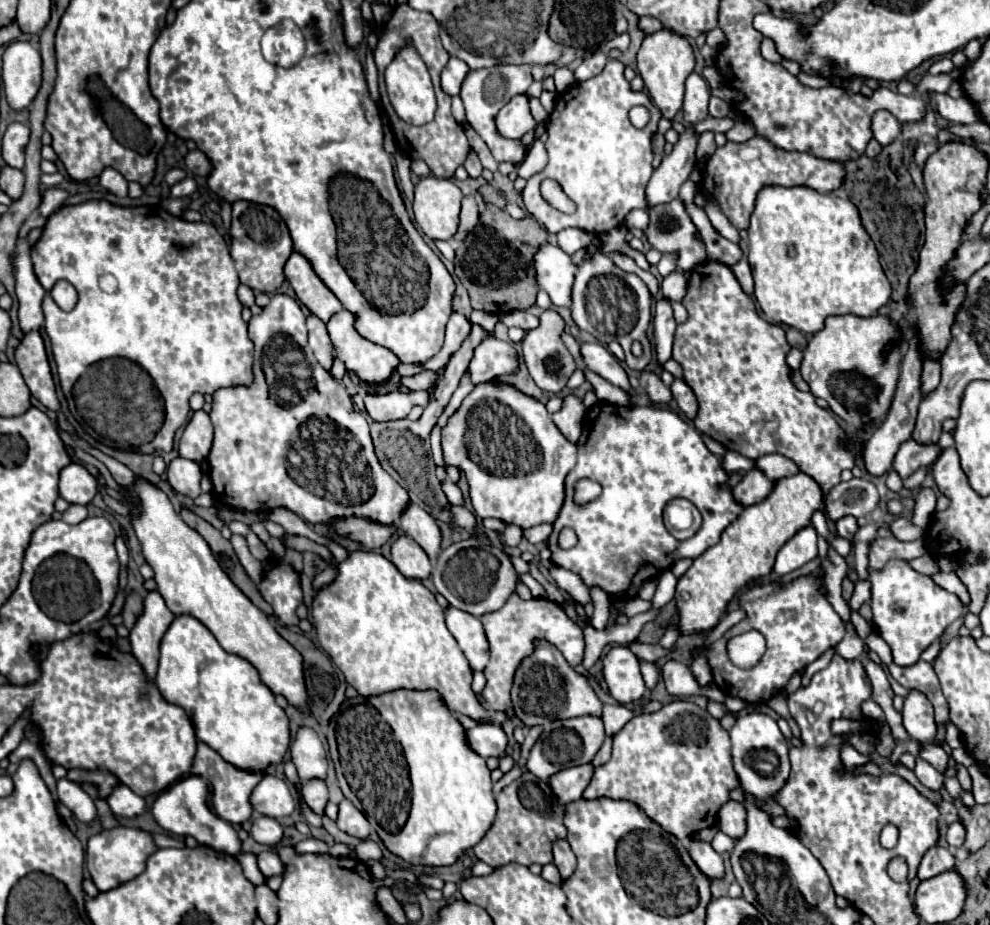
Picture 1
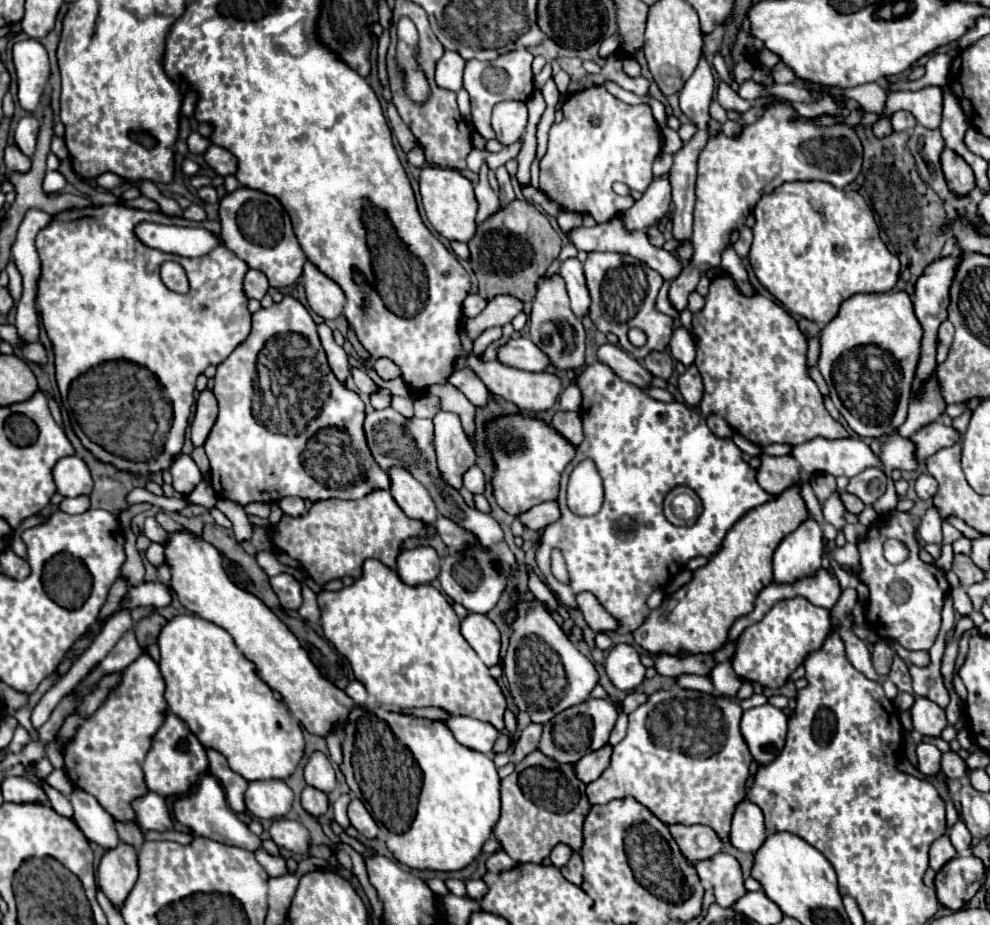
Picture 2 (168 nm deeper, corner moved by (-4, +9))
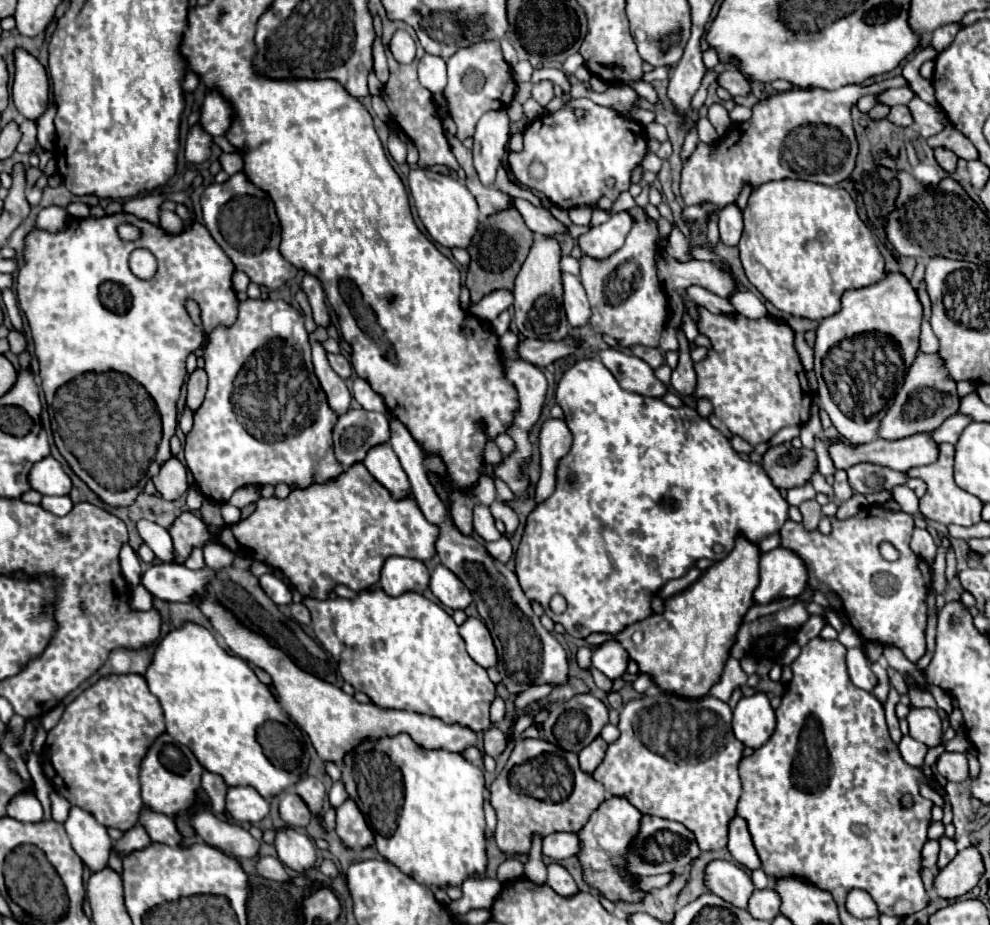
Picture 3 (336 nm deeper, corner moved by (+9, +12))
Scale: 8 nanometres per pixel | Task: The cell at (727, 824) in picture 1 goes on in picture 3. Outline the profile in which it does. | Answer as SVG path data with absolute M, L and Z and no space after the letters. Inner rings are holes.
M736 816L736 818L730 822L728 850L730 850L732 858L734 858L738 864L746 866L748 870L760 868L760 860L758 860L756 848L754 848L754 844L752 844L748 826L746 826L746 822L744 822L740 816Z

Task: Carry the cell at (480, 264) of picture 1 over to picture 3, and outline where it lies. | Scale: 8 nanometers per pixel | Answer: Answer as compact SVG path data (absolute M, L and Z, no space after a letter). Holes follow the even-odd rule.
M514 206L480 220L478 234L472 238L472 244L468 248L472 262L468 268L466 286L470 290L472 302L482 300L486 294L490 294L494 290L500 290L500 288L512 290L514 288L514 278L516 278L522 262L528 256L532 238L534 238L532 232L526 228L522 216L518 214L518 210Z

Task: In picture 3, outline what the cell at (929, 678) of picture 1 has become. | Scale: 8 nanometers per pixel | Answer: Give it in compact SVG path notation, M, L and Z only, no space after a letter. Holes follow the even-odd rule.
M910 688L908 696L910 696L910 706L914 706L914 708L934 708L934 710L938 708L938 706L936 706L936 700L934 700L932 694L926 692L926 690Z

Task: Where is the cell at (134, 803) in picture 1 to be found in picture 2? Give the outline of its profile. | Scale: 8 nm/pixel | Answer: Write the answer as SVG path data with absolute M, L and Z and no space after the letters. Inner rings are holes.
M147 791L145 795L133 799L131 803L135 811L135 819L143 829L153 829L153 831L165 831L171 829L171 815L167 809L167 803L161 795Z

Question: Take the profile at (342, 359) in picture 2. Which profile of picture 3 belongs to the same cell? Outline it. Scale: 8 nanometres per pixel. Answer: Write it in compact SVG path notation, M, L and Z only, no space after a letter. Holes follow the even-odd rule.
M320 342L312 344L312 362L314 362L314 372L318 376L318 382L322 390L326 392L328 404L336 414L344 414L350 408L350 390L346 388L346 382L330 368L326 350L320 346Z

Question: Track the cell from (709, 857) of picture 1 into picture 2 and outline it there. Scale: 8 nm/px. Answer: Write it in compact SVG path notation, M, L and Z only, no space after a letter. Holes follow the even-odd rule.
M719 851L711 859L695 863L695 869L701 881L709 881L713 885L717 903L721 907L731 907L739 897L747 893L743 887L741 867L733 855Z

